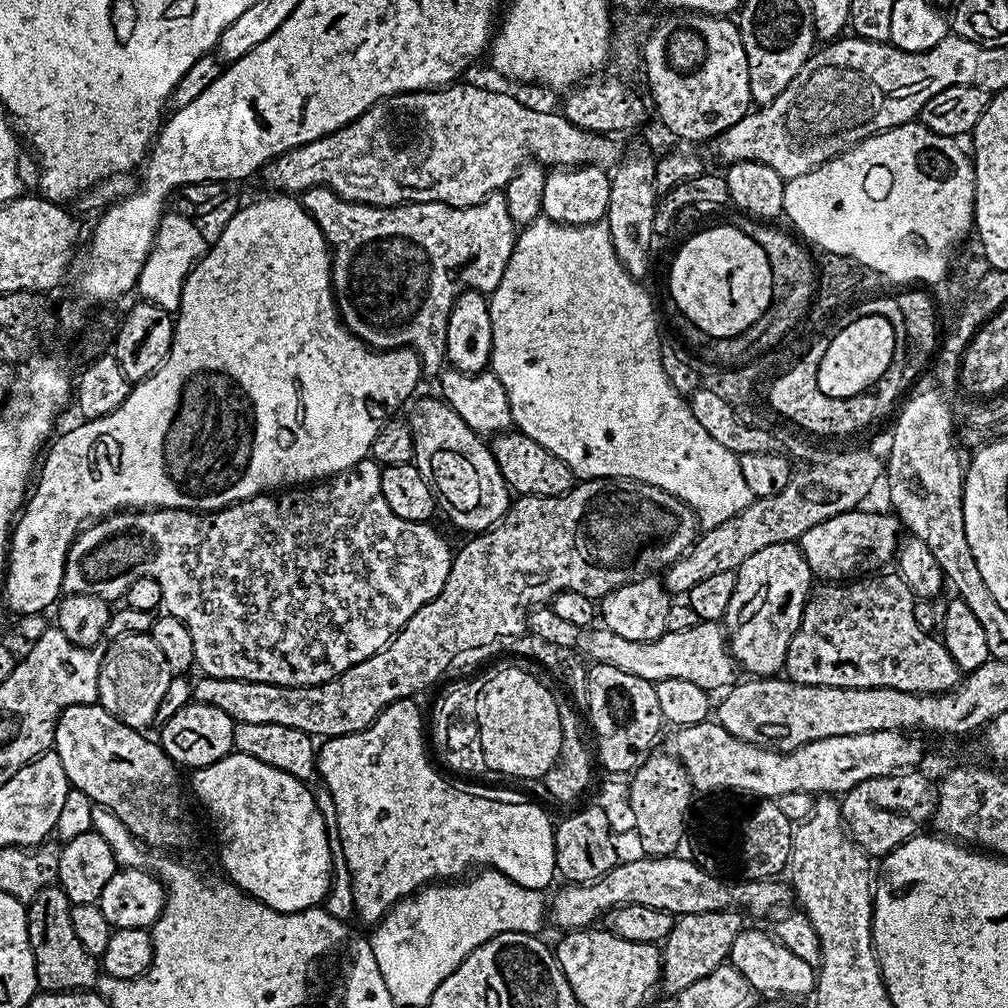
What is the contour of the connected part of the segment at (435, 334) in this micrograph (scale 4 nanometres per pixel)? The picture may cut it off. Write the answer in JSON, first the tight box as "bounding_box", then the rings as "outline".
{"bounding_box":[302,188,518,361],"outline":[[[308,188],[302,194],[302,203],[306,211],[313,216],[328,240],[332,253],[332,293],[336,296],[336,309],[340,311],[340,321],[345,328],[358,339],[363,340],[373,350],[391,350],[393,348],[413,348],[421,361],[445,359],[446,326],[450,322],[450,310],[454,302],[466,289],[474,292],[490,294],[502,282],[502,274],[506,274],[506,266],[512,257],[518,235],[517,225],[510,218],[510,210],[506,210],[503,195],[487,196],[481,204],[469,208],[455,208],[449,204],[426,202],[425,204],[397,204],[394,208],[376,208],[372,204],[356,204],[352,200],[342,200],[337,192],[329,188]]]}

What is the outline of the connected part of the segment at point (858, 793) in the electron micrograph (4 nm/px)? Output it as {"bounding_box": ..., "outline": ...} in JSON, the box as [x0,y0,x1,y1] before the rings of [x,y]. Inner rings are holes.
{"bounding_box":[840,770,938,858],"outline":[[[905,770],[899,774],[890,776],[875,776],[866,782],[858,782],[848,792],[843,793],[840,800],[840,816],[844,820],[844,827],[848,835],[859,848],[864,849],[872,858],[883,858],[889,852],[894,851],[899,844],[905,844],[908,839],[917,835],[924,823],[933,819],[936,810],[936,797],[938,788],[931,784],[920,770]]]}

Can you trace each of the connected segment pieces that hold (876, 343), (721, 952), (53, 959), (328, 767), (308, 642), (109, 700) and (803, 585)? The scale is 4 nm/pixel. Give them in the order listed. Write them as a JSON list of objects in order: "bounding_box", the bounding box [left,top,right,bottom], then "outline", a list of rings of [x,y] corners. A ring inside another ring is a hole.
[{"bounding_box":[818,314,895,398],"outline":[[[861,314],[857,320],[852,320],[832,341],[823,345],[818,366],[818,390],[830,398],[850,398],[867,393],[868,388],[877,379],[883,377],[890,366],[891,356],[894,354],[895,334],[890,322],[882,315]]]},{"bounding_box":[660,911,746,998],"outline":[[[739,911],[703,912],[675,917],[668,937],[662,942],[662,959],[660,962],[660,984],[672,998],[679,996],[686,986],[706,978],[710,970],[718,970],[732,955],[734,938],[743,932],[746,920]]]},{"bounding_box":[28,886,102,992],"outline":[[[51,886],[38,890],[38,894],[28,903],[28,941],[30,950],[34,954],[34,970],[36,971],[37,985],[46,992],[82,992],[97,987],[102,975],[101,965],[97,957],[91,956],[83,948],[82,942],[74,935],[74,926],[70,926],[70,914],[72,904],[66,898],[64,891],[58,886]]]},{"bounding_box":[315,699,557,926],"outline":[[[414,699],[396,700],[391,706],[385,708],[384,711],[380,713],[380,717],[376,719],[369,728],[365,728],[362,732],[346,734],[345,736],[333,736],[325,739],[318,748],[315,771],[318,773],[319,778],[321,776],[321,778],[324,779],[323,787],[330,794],[330,798],[336,807],[334,832],[335,835],[336,832],[340,835],[338,850],[339,853],[341,850],[344,854],[344,856],[342,856],[342,862],[348,868],[348,873],[352,879],[354,902],[356,903],[355,915],[357,917],[361,916],[361,918],[368,923],[368,926],[379,924],[381,918],[384,917],[399,900],[405,900],[407,896],[411,896],[412,893],[420,891],[421,888],[433,882],[444,882],[449,878],[463,877],[465,874],[471,873],[481,866],[488,870],[498,871],[506,878],[510,878],[522,886],[541,890],[547,889],[546,886],[551,882],[552,876],[555,877],[557,875],[554,820],[551,820],[536,804],[515,804],[512,800],[491,800],[488,796],[475,796],[472,792],[463,792],[462,789],[455,788],[452,784],[447,784],[447,782],[436,773],[435,766],[428,761],[428,752],[424,749],[423,718],[422,711],[415,705]]]},{"bounding_box":[63,458,454,688],"outline":[[[372,458],[360,460],[354,467],[346,469],[344,472],[338,472],[334,476],[327,477],[326,482],[312,482],[307,486],[296,486],[291,490],[281,491],[279,495],[265,494],[263,496],[255,496],[249,500],[239,500],[237,504],[231,504],[229,508],[220,508],[217,512],[191,512],[185,508],[149,508],[147,510],[121,510],[111,513],[81,528],[78,535],[76,535],[76,541],[72,543],[70,550],[66,554],[63,591],[65,593],[73,592],[74,594],[94,594],[95,596],[101,596],[103,600],[115,602],[119,596],[121,599],[127,593],[130,582],[138,582],[138,578],[149,576],[158,582],[158,586],[162,590],[162,594],[164,595],[162,601],[163,611],[169,616],[178,618],[186,626],[186,630],[190,630],[190,636],[194,638],[196,664],[198,668],[201,668],[199,671],[203,675],[213,676],[214,678],[238,678],[239,680],[249,680],[250,682],[270,682],[271,684],[290,686],[291,688],[305,688],[311,684],[325,684],[327,680],[332,680],[338,674],[350,670],[350,666],[354,666],[358,662],[370,658],[374,653],[383,650],[404,629],[406,622],[410,622],[413,614],[424,604],[429,604],[440,593],[442,586],[446,582],[446,578],[450,574],[450,566],[452,565],[454,555],[453,549],[451,547],[448,549],[447,542],[431,528],[433,526],[431,523],[425,522],[419,524],[418,522],[403,520],[402,518],[398,518],[398,514],[394,514],[394,510],[390,510],[390,506],[386,506],[386,498],[382,498],[380,470],[381,465],[376,460]]]},{"bounding_box":[98,632,172,730],"outline":[[[125,632],[111,643],[104,648],[104,661],[98,678],[98,702],[126,726],[144,730],[147,724],[153,723],[155,712],[172,681],[172,671],[162,650],[158,650],[158,642],[154,642],[150,634]]]},{"bounding_box":[722,543,814,678],"outline":[[[795,543],[765,546],[735,570],[734,598],[722,624],[733,661],[752,678],[772,678],[784,668],[793,634],[802,622],[804,607],[814,588],[806,558]]]}]

